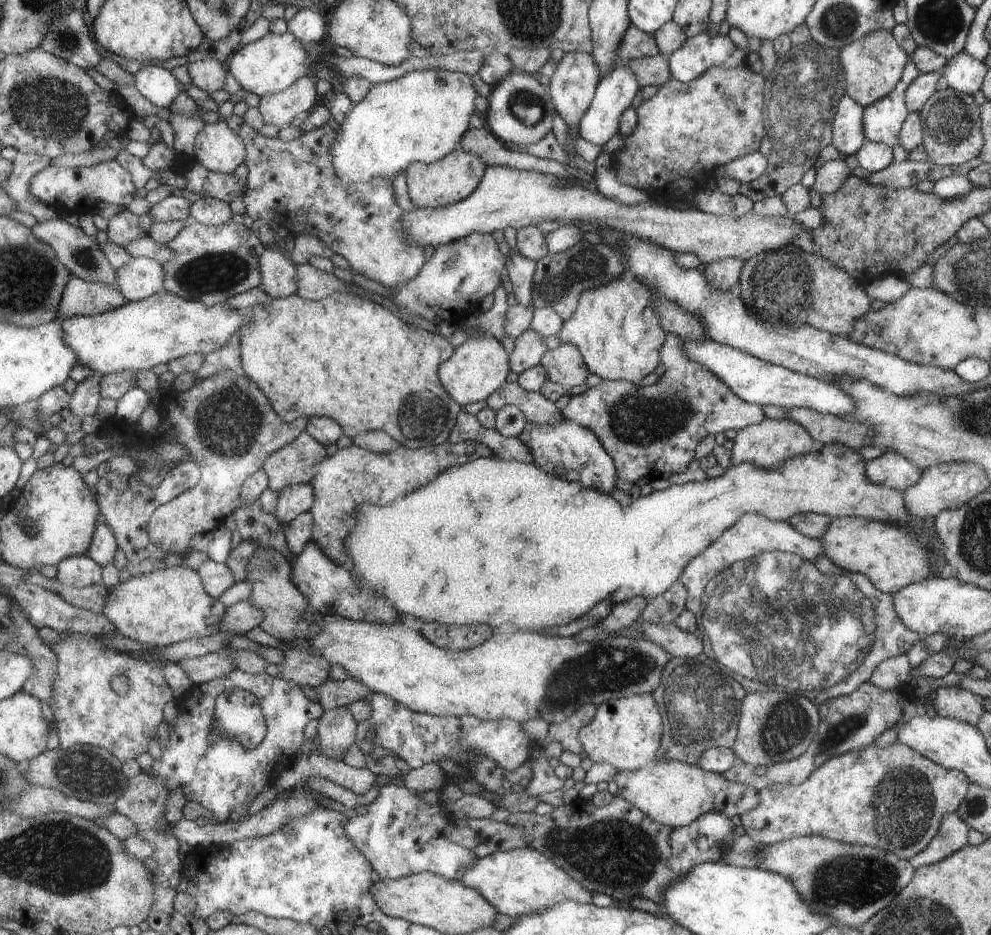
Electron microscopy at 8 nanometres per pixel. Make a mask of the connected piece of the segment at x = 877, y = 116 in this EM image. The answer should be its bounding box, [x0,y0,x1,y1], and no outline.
[863,56,920,147]

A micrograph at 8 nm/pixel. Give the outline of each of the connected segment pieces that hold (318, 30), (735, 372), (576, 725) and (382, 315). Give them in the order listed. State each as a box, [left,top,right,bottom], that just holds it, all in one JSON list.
[[287,7,327,44],[683,339,855,418],[543,706,596,754],[238,292,462,449]]

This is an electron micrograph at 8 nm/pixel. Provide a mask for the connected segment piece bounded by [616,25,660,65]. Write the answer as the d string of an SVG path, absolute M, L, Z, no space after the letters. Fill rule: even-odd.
M631 25L623 36L616 64L618 65L630 59L658 55L659 53L659 45L655 37L640 30L637 26Z

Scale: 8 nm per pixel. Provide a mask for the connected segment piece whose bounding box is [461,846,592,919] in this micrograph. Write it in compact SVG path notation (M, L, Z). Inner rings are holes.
M518 847L509 851L496 851L479 858L461 878L470 888L478 889L500 914L518 919L522 915L542 912L564 901L589 905L592 893L563 868L536 849Z

